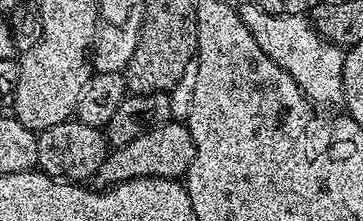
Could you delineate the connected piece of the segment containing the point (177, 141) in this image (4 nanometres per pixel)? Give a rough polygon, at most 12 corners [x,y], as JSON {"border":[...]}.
{"border":[[160,122],[96,171],[97,185],[183,177],[194,158],[187,123]]}

